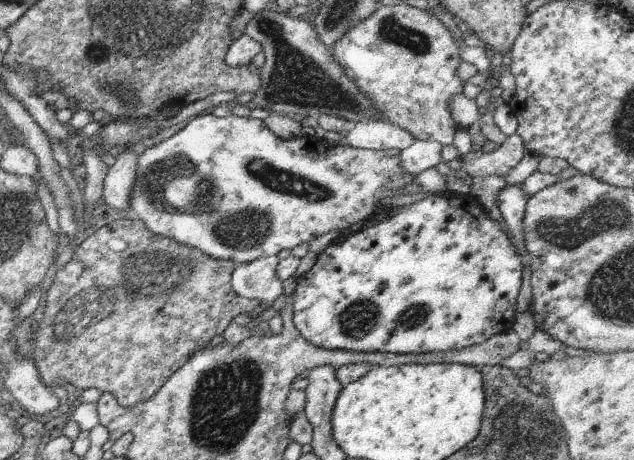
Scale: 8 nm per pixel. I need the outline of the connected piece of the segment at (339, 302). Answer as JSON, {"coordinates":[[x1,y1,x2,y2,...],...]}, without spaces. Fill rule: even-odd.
{"coordinates":[[444,192,442,195,433,195,419,202,404,206,396,216,366,228,360,233,346,235,340,240,331,243,323,250,316,260,316,264,298,278,298,286,293,293,294,319,298,332,310,344,328,351,352,351,355,353,394,353,395,355,415,355,420,353,439,353,463,349,483,343,492,336,510,331,516,320,516,299,522,286,523,264,510,246,508,236,486,214,471,196]]}

